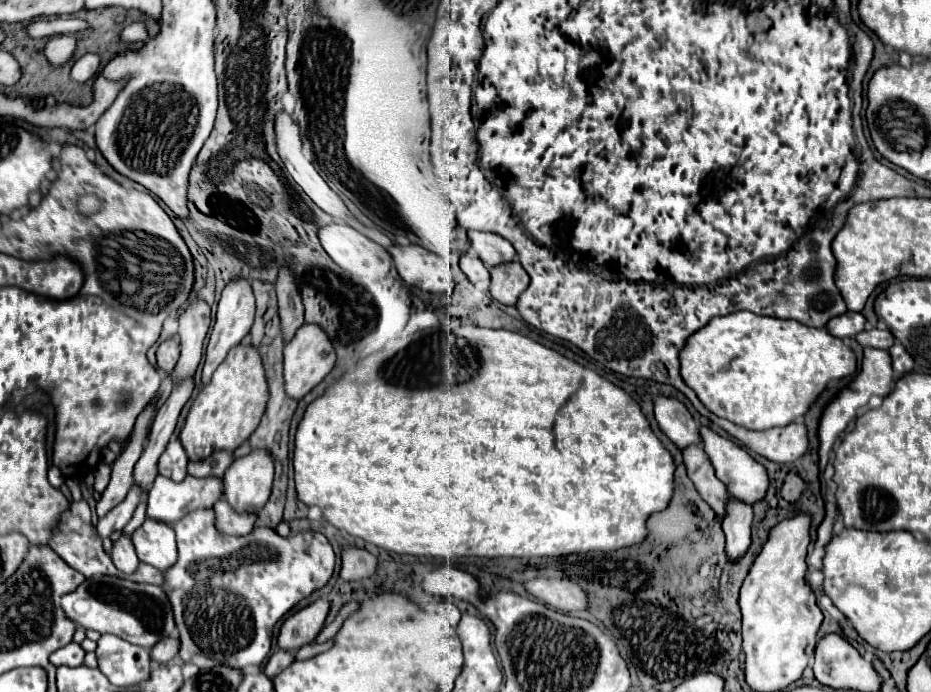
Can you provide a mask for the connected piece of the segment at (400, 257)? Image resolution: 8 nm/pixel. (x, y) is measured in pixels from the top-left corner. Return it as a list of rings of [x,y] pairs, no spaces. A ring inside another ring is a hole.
[[[391,245],[387,249],[405,283],[429,293],[453,291],[453,275],[447,259],[421,245]]]

